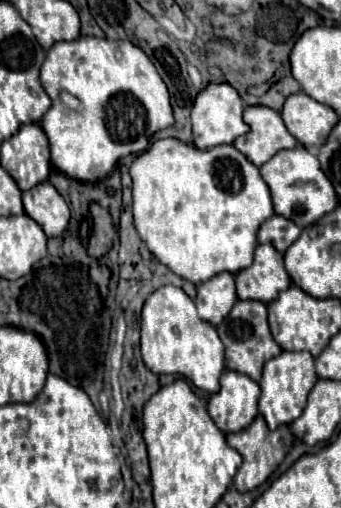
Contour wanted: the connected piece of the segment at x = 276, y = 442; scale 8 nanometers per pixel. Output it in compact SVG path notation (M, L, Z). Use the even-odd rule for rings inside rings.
M258 414L254 418L254 422L246 428L246 430L240 430L240 432L234 432L234 434L228 434L226 436L228 444L240 452L242 456L242 466L238 468L236 476L234 476L234 486L238 492L248 492L248 490L254 490L258 488L260 484L264 484L268 480L268 476L280 466L280 462L284 460L284 456L288 454L288 450L292 448L292 442L294 442L294 436L290 432L288 426L280 426L278 430L270 430L266 426L266 420Z

